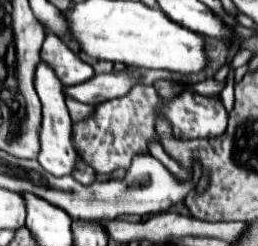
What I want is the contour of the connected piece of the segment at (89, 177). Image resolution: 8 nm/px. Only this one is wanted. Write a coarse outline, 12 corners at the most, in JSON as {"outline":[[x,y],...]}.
{"outline":[[78,160],[76,170],[72,172],[78,182],[92,184],[96,172]]}

